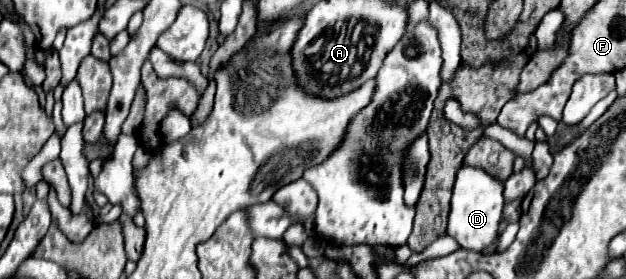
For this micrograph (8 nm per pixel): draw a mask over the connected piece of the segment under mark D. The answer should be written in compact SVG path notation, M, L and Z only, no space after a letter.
M462 166L454 184L452 210L448 220L448 236L452 236L460 244L460 248L484 252L486 248L496 244L498 226L502 220L502 206L504 206L502 190L504 184L498 182L496 178L490 178L490 174L486 174L484 170Z

